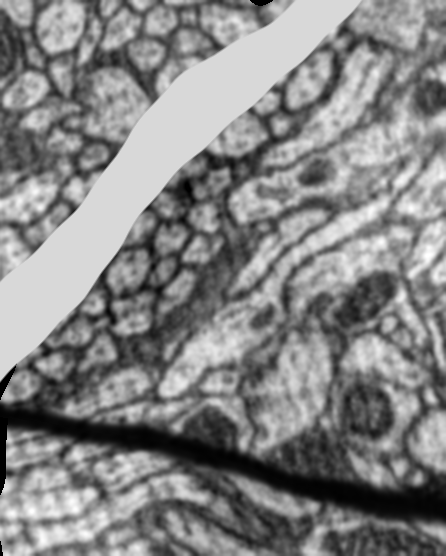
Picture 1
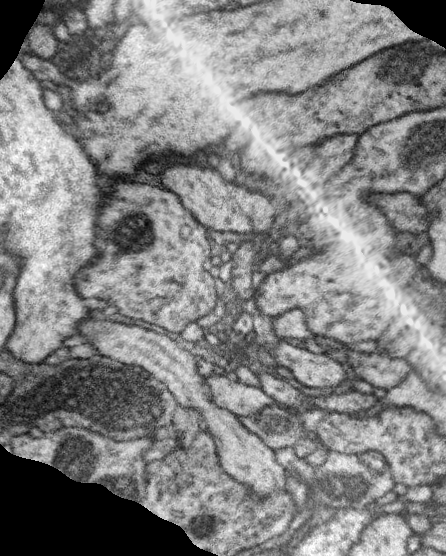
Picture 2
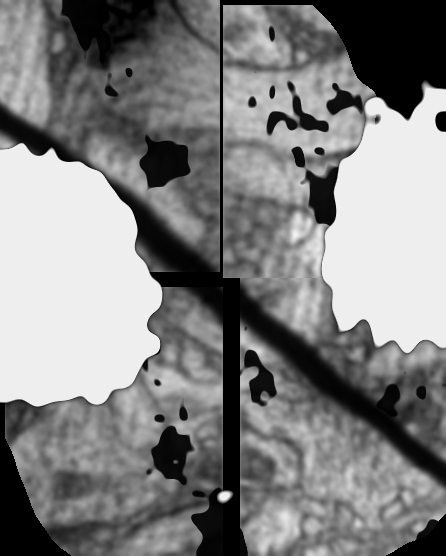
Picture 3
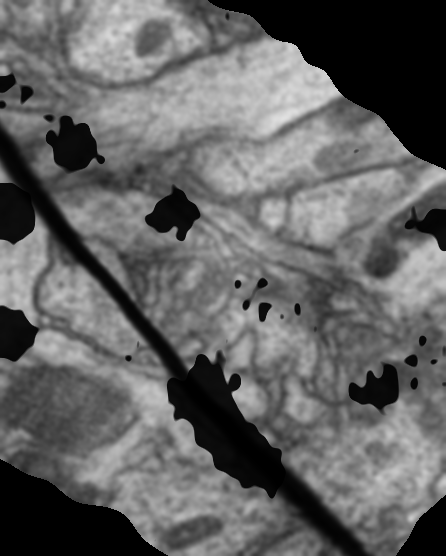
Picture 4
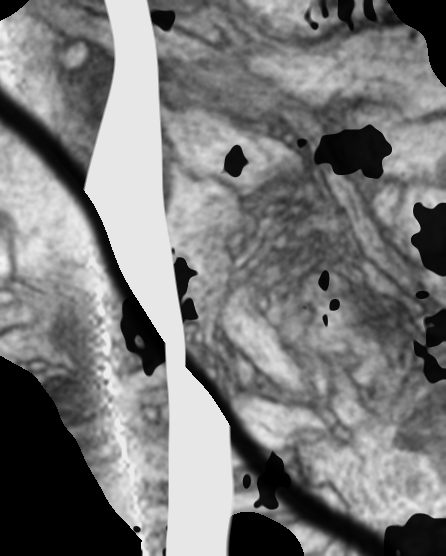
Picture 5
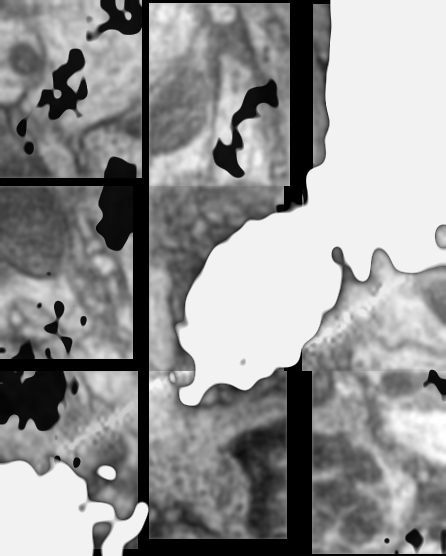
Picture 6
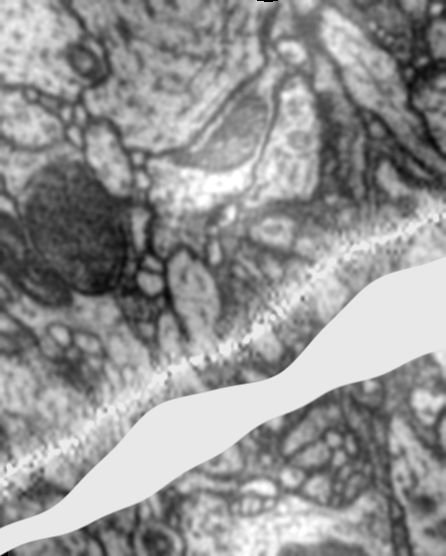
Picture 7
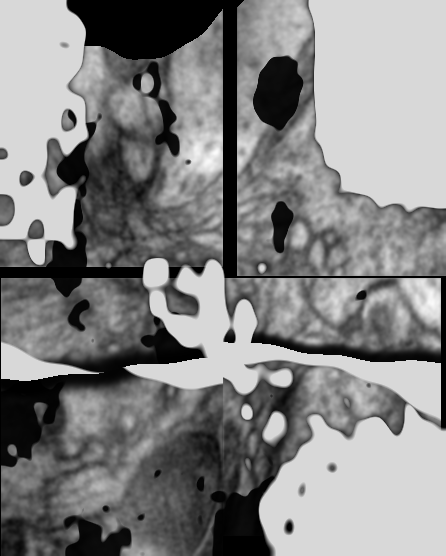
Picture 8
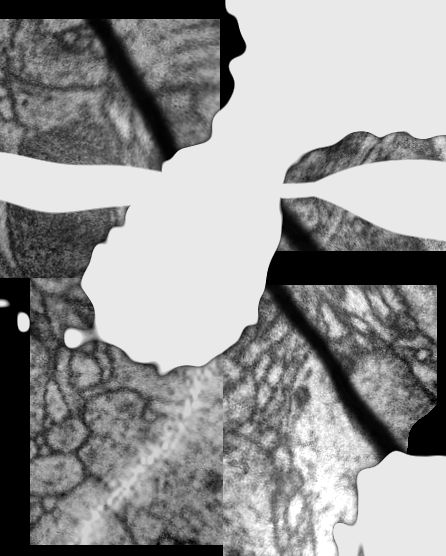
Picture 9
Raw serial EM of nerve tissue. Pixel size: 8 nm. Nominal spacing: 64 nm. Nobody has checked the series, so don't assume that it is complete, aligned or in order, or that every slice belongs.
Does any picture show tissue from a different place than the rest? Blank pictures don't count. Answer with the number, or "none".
1

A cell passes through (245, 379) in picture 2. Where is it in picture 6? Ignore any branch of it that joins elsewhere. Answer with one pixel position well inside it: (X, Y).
(112, 282)

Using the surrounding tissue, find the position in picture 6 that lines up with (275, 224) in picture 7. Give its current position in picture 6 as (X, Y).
(231, 199)

